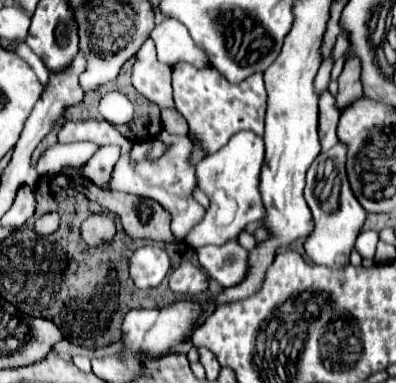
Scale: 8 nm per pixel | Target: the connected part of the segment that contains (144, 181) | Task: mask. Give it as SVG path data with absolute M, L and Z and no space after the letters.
M160 131L158 135L160 141L168 145L166 155L162 155L156 163L118 163L114 169L114 191L128 191L140 197L150 197L158 201L166 211L172 215L172 233L176 239L186 239L186 233L200 223L200 217L204 217L204 207L192 197L192 191L196 189L196 173L194 165L190 163L192 155L192 145L186 135L172 135L168 131Z

